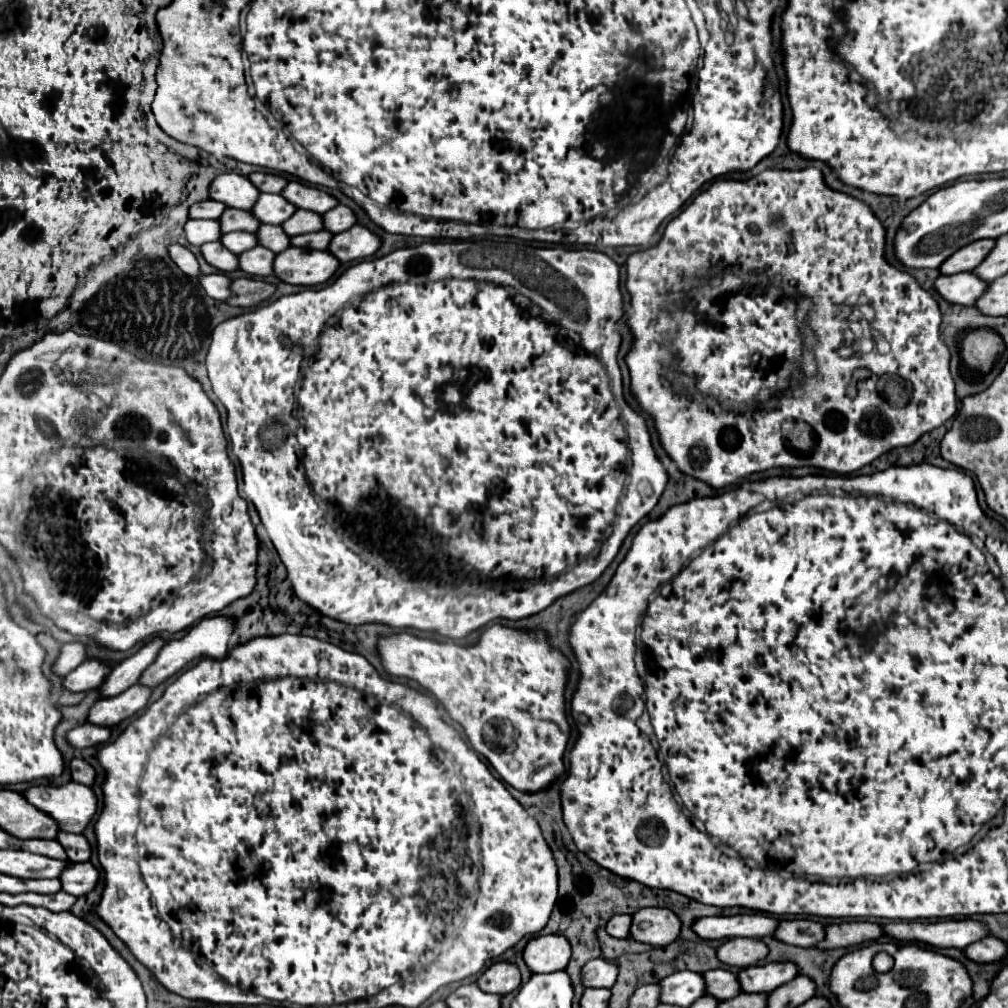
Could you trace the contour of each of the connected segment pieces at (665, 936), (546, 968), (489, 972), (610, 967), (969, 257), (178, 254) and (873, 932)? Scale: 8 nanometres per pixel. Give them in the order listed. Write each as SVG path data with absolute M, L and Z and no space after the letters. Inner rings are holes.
M641 908L637 914L633 914L633 926L629 936L639 942L647 942L651 946L667 946L673 942L673 938L679 938L679 934L681 920L669 908ZM641 922L649 922L649 926L641 930Z
M561 934L537 936L527 942L523 958L533 974L565 970L571 960L571 944Z
M495 962L491 964L477 980L479 988L493 994L509 994L521 984L521 972L513 962Z
M597 958L583 966L583 986L585 988L611 988L617 980L619 968L615 962Z
M991 238L971 242L971 244L967 244L967 248L957 250L951 258L947 258L941 264L941 274L955 274L955 272L975 270L975 266L979 266L993 248L995 248L995 240L991 240Z
M171 244L169 246L169 256L171 260L175 260L175 264L183 270L183 274L187 276L199 276L199 262L195 258L195 254L187 248L187 246L181 246L181 244Z
M841 922L841 924L829 924L827 926L827 936L823 942L819 942L819 948L829 950L829 948L845 948L853 944L863 944L871 942L883 936L883 926L875 922Z

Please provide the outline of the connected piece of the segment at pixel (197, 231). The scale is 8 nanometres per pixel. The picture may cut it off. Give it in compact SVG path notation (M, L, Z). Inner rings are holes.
M189 220L185 224L185 236L187 240L197 240L189 244L203 246L207 242L215 242L221 238L221 224L219 220Z

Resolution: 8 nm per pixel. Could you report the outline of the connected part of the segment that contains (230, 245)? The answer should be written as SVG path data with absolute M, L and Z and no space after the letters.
M227 232L227 234L223 234L221 242L225 244L227 250L231 250L235 254L243 254L259 244L257 234L251 234L251 232Z

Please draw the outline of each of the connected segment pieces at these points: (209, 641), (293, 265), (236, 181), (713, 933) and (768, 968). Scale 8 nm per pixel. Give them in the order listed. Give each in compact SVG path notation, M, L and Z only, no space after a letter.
M215 616L215 618L205 618L199 624L195 624L181 640L171 640L167 646L163 646L163 650L159 652L159 658L151 664L151 668L147 668L141 676L141 684L155 688L157 684L161 684L165 678L173 676L175 672L179 672L185 664L189 664L195 658L225 658L227 650L229 650L229 642L235 634L235 618L227 618L227 616Z
M289 246L275 258L275 274L279 280L297 286L315 286L327 282L339 268L339 260L327 250L307 250Z
M219 174L211 182L209 194L213 200L241 210L251 210L259 198L259 190L253 182L241 174Z
M751 912L751 914L735 914L735 916L713 916L713 918L699 918L693 924L693 930L705 940L719 940L719 938L765 938L773 936L779 926L779 920L767 914Z
M769 962L763 966L749 966L739 972L743 992L773 992L775 988L791 982L799 974L793 962Z

